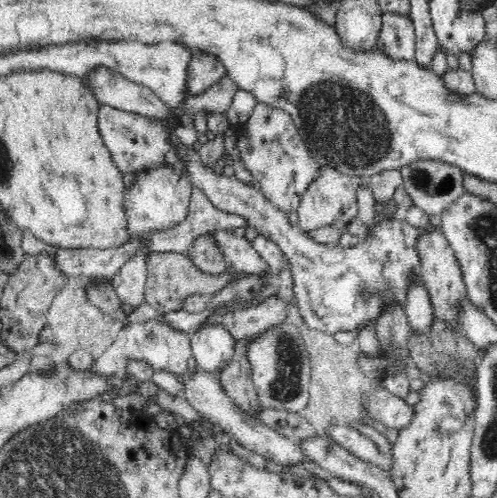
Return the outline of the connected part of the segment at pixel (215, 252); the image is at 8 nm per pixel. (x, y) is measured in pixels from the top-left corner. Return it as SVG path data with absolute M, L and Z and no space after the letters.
M211 234L197 236L188 255L198 269L208 275L218 275L228 269L226 258Z

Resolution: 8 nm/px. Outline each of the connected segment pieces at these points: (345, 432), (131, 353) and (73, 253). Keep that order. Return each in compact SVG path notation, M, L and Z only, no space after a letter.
M336 424L336 426L328 428L328 437L345 450L348 450L353 456L378 466L383 472L390 475L390 479L393 480L391 474L394 458L390 454L381 453L378 446L366 436L360 434L358 430L351 427L344 428L344 426Z
M157 318L148 319L142 324L132 323L119 326L116 328L111 344L102 348L94 357L89 372L104 377L110 377L113 374L124 375L128 360L136 359L146 361L155 371L168 371L175 375L184 374L188 369L188 360L192 356L190 339L189 333L180 332L175 328L166 326Z
M139 236L130 238L124 246L96 250L94 248L58 249L53 260L55 267L68 278L82 276L85 278L104 278L112 280L135 255L138 249L143 249L143 240Z

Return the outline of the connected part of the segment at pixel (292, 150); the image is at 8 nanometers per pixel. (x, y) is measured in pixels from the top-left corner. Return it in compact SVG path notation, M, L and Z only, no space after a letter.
M257 102L250 118L237 129L239 132L237 146L241 161L257 181L258 190L268 201L285 213L296 211L303 195L307 192L307 188L318 178L321 164L310 154L309 148L306 147L300 136L300 130L294 126L293 118L282 109Z

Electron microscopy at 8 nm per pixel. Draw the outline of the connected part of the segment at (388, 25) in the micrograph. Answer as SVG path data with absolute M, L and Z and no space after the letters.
M395 12L383 13L374 50L390 59L415 61L416 37L410 15Z

